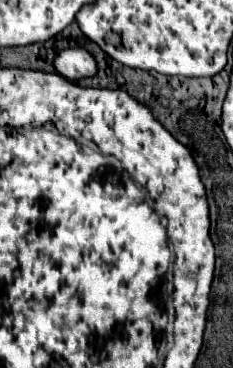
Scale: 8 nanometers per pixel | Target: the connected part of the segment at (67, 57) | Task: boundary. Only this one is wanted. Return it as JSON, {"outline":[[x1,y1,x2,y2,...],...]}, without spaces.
{"outline":[[66,48,58,54,54,62,58,74,66,76,68,80,90,78,98,72,98,64,94,56,86,48]]}

